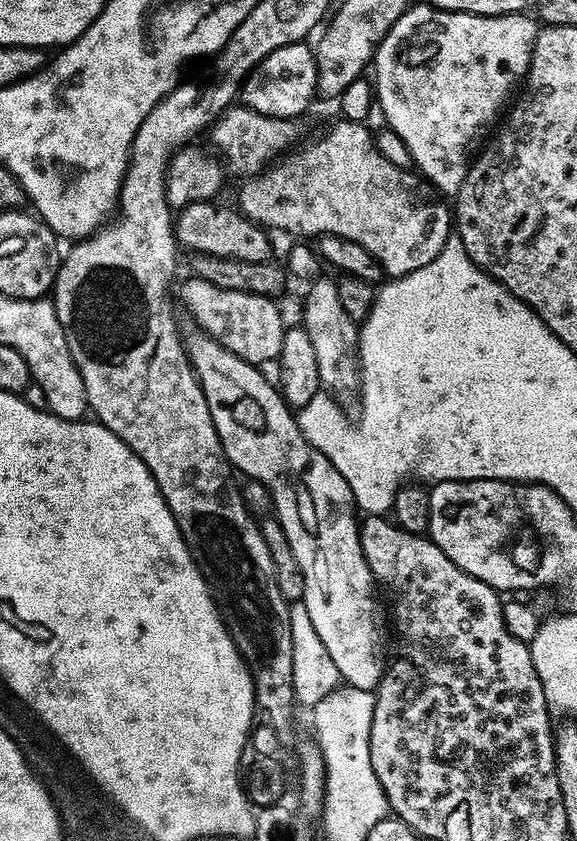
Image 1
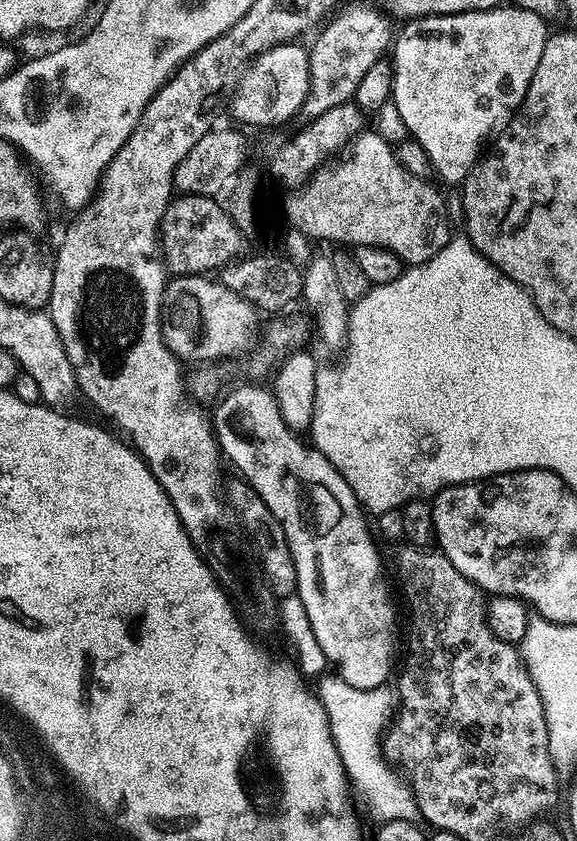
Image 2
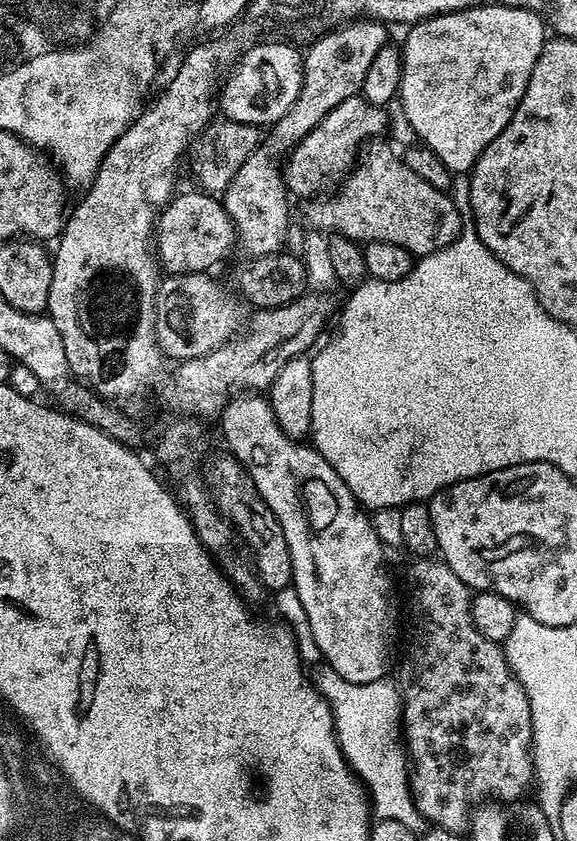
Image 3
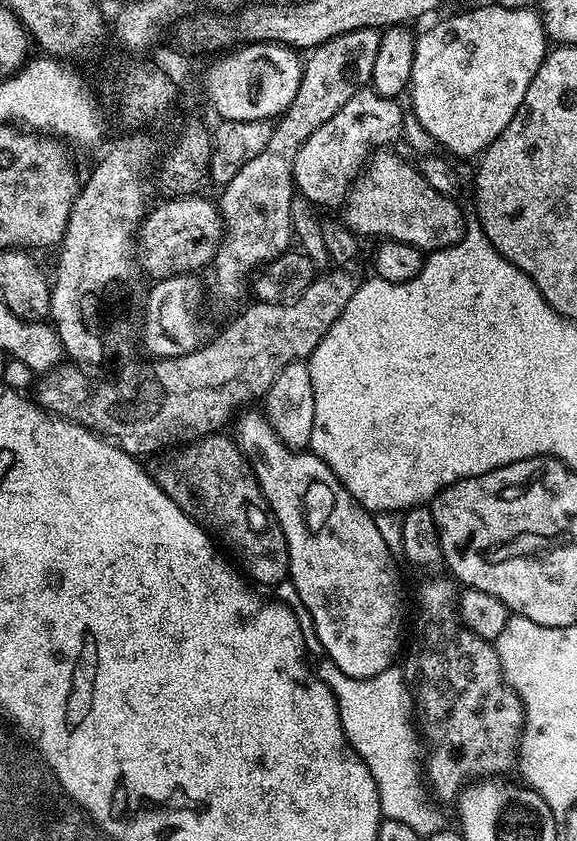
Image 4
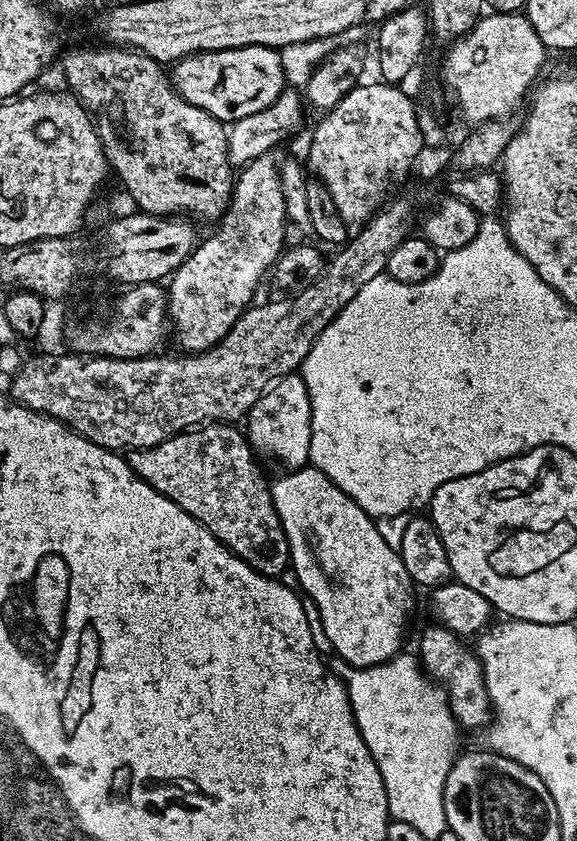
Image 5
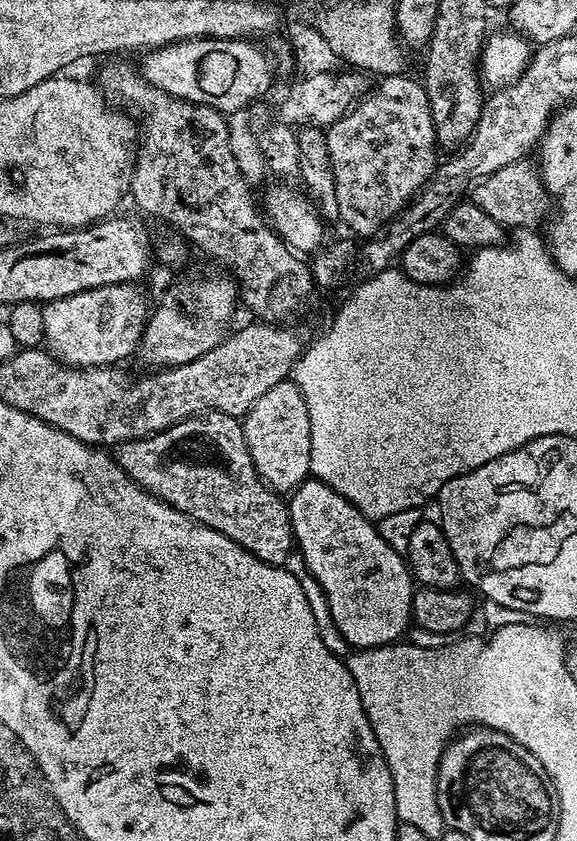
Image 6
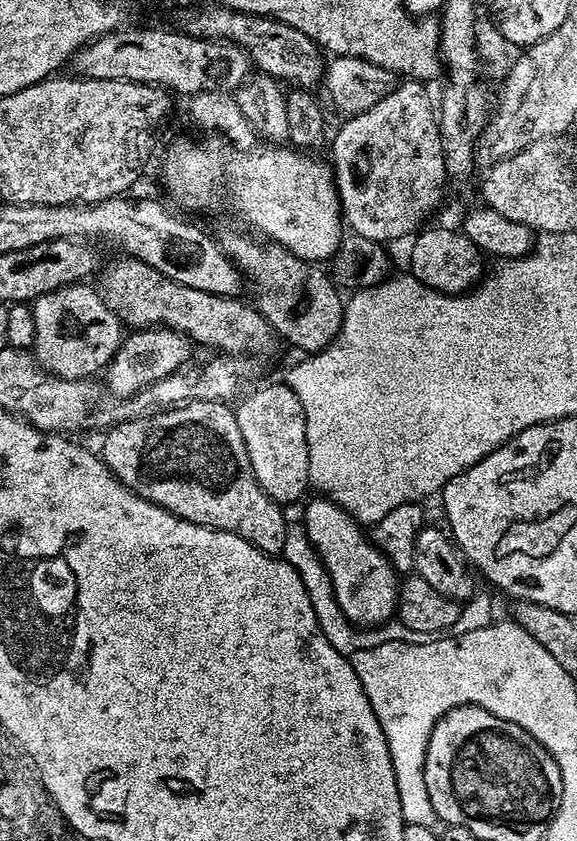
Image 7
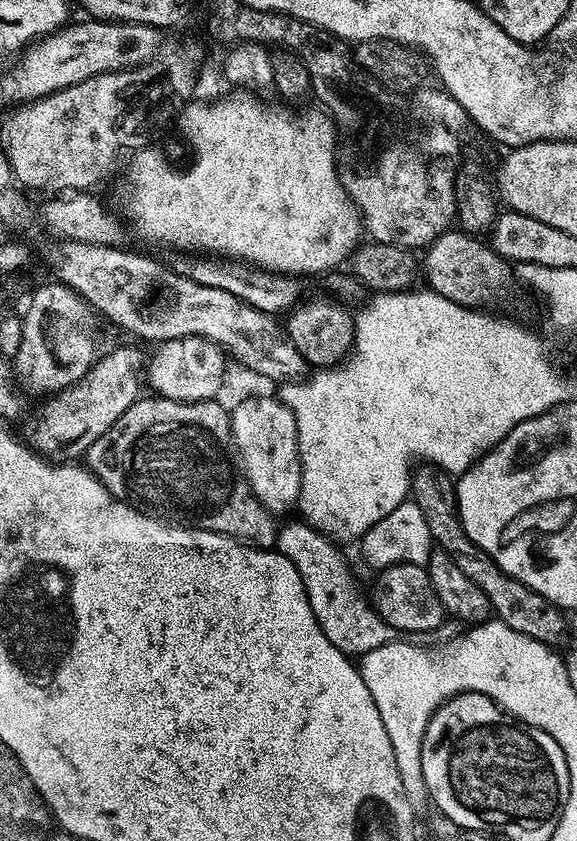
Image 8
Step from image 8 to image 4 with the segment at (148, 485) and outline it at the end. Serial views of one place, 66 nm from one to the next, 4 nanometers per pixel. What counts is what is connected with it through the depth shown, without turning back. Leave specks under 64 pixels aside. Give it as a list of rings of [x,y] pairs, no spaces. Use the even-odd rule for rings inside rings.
[[[224,435],[202,436],[185,443],[183,446],[176,446],[165,451],[161,455],[165,456],[156,465],[151,465],[150,475],[157,486],[185,514],[207,529],[225,549],[227,549],[226,547],[229,548],[227,551],[233,557],[236,555],[244,563],[245,569],[243,568],[243,571],[257,585],[272,584],[272,586],[279,586],[283,580],[289,579],[290,576],[288,570],[288,543],[282,534],[282,526],[276,521],[275,514],[270,510],[270,506],[260,489],[260,483],[257,482],[256,475],[252,473],[252,466],[249,464],[248,459],[245,458],[244,453],[237,446],[235,439],[231,435]]]

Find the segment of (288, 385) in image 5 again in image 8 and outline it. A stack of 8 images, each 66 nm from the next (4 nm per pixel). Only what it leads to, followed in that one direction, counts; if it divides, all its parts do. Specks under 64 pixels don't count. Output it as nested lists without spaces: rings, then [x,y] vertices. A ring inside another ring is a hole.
[[[250,398],[230,412],[232,417],[232,439],[236,442],[236,450],[242,461],[242,471],[248,478],[252,492],[266,506],[269,512],[281,514],[288,507],[295,505],[300,498],[302,486],[302,470],[300,469],[300,451],[298,450],[298,430],[294,422],[294,414],[278,398]]]

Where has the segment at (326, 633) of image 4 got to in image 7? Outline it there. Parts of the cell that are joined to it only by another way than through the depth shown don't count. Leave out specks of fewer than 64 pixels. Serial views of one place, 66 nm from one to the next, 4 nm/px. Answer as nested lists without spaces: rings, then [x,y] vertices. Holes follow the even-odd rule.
[[[327,498],[316,499],[320,500],[309,499],[303,505],[302,527],[328,571],[342,613],[351,624],[362,629],[375,628],[391,621],[396,616],[398,603],[397,571],[345,508]]]

